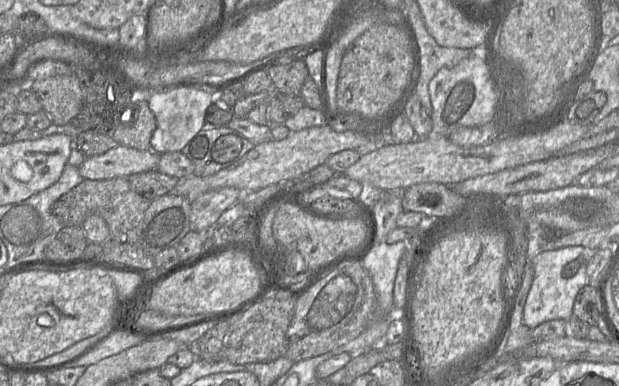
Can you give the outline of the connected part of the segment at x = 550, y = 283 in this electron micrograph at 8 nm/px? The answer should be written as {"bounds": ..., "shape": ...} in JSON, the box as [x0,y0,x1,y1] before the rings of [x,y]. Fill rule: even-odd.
{"bounds":[523,246,597,329],"shape":[[[568,246],[543,251],[533,259],[534,278],[523,308],[523,323],[525,326],[534,329],[545,321],[554,319],[567,320],[573,315],[572,308],[575,297],[579,290],[588,284],[587,264],[597,250],[582,246]],[[574,260],[581,261],[582,265],[573,277],[564,277],[563,268]]]}

